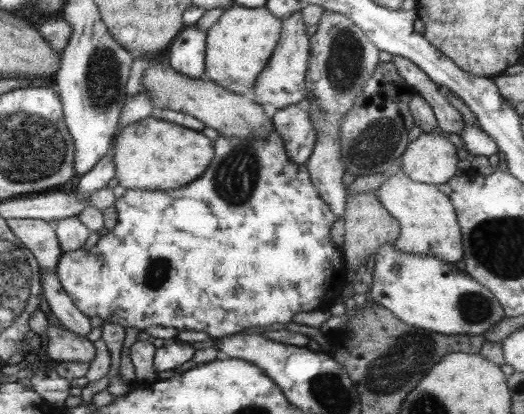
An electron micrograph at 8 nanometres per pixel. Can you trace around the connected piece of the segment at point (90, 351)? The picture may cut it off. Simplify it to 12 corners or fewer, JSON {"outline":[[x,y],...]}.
{"outline":[[48,325],[48,355],[89,361],[95,347],[67,328]]}

